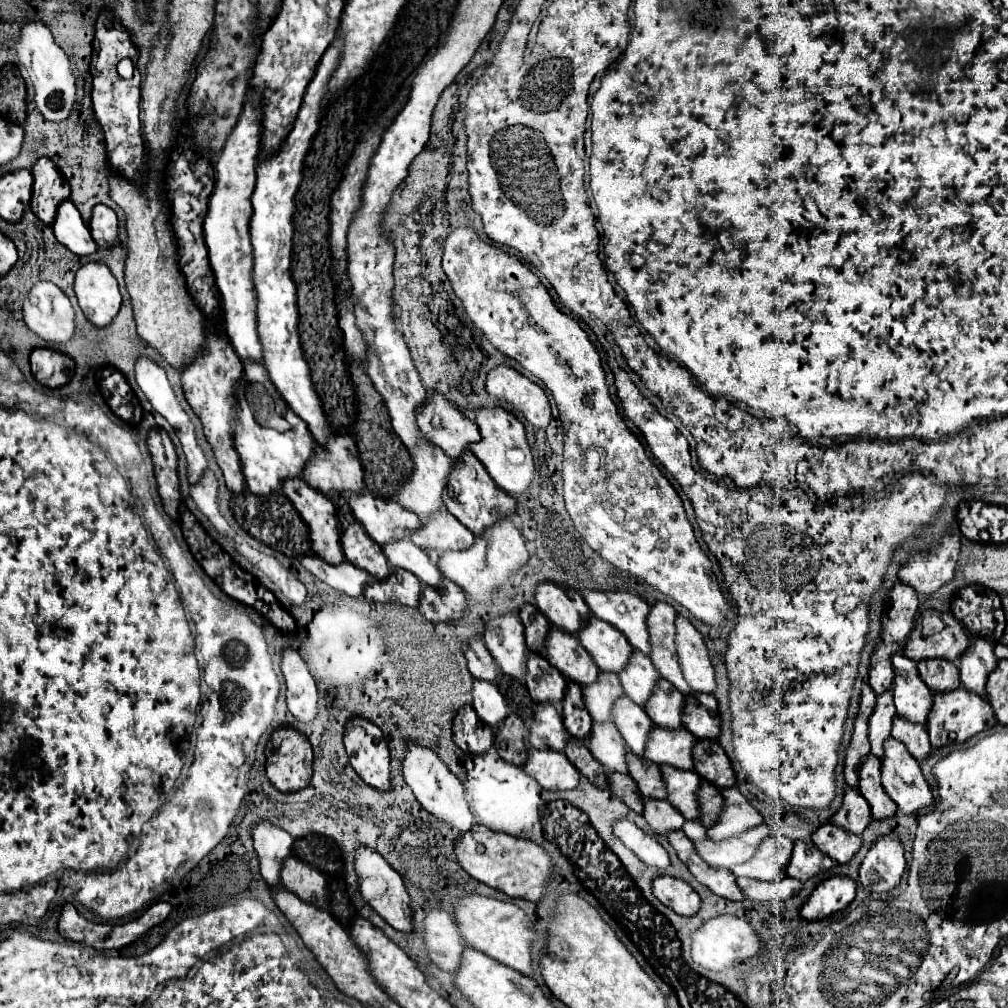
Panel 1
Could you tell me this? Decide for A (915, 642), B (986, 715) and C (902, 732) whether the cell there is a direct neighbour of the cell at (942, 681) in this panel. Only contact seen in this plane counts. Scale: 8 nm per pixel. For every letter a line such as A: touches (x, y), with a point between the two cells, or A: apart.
A: touches (937, 657)
B: touches (947, 690)
C: apart

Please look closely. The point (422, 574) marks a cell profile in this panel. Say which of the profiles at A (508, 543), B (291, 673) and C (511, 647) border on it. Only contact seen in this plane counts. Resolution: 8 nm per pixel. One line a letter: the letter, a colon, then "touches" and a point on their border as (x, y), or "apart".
A: touches (439, 571)
B: apart
C: apart

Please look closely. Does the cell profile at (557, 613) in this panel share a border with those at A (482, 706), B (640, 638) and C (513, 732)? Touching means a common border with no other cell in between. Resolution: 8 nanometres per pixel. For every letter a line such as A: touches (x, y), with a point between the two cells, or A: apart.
A: apart
B: touches (585, 602)
C: apart

